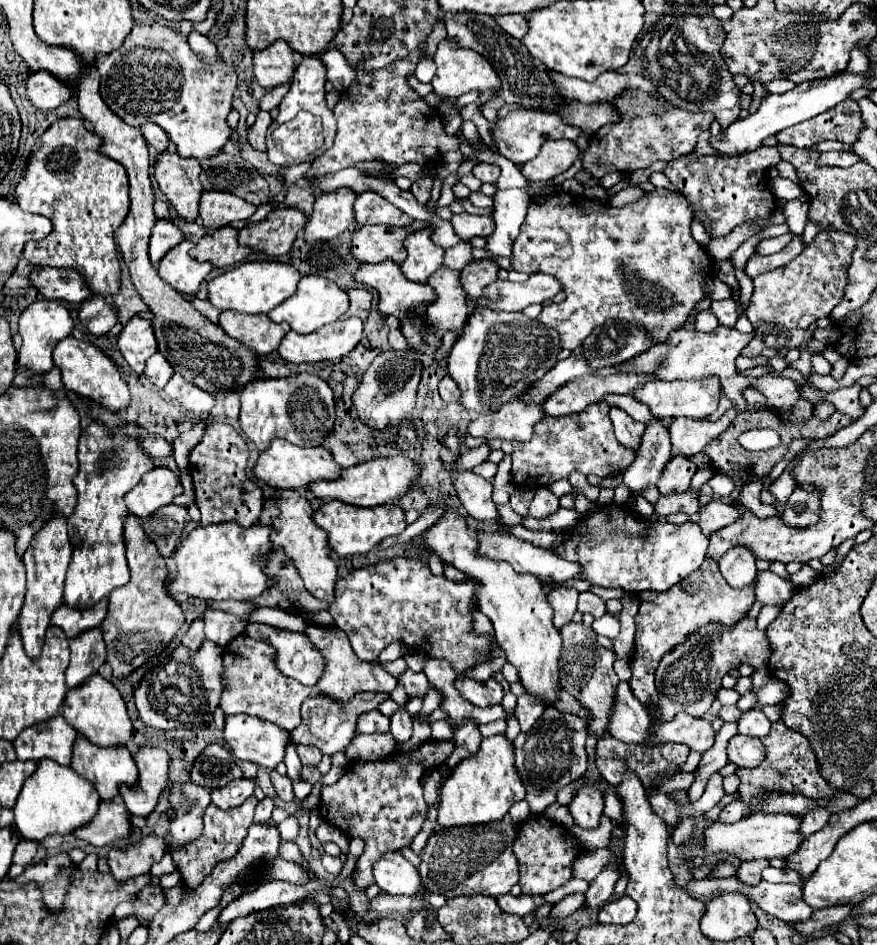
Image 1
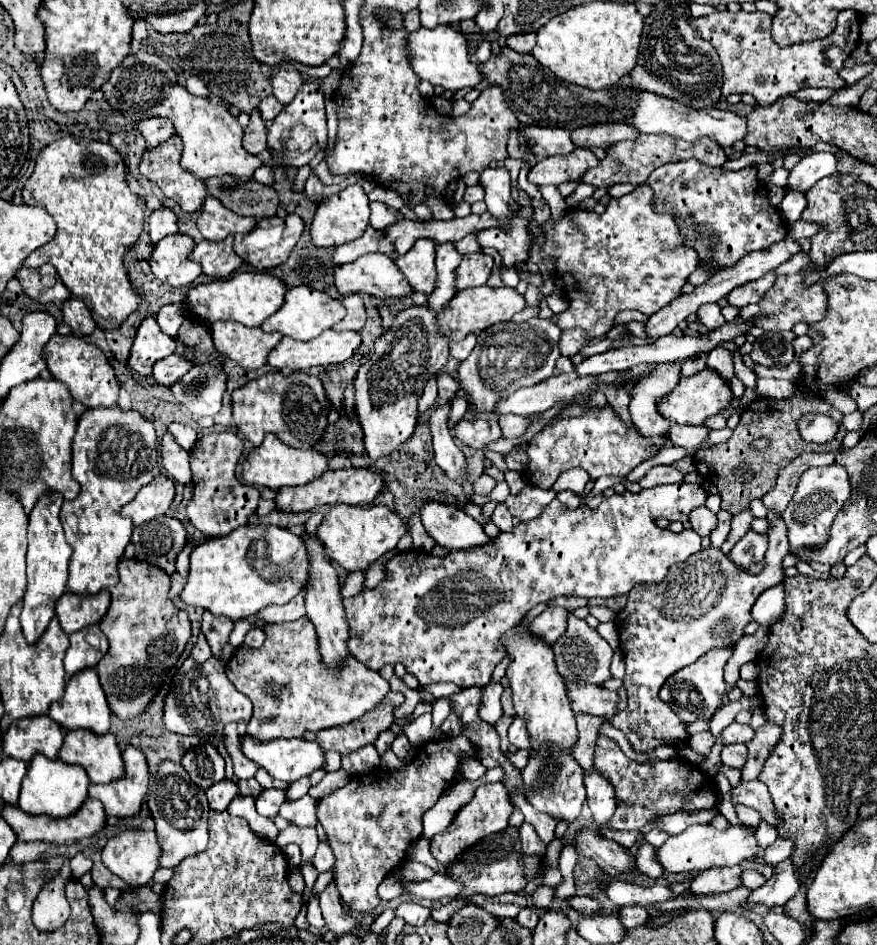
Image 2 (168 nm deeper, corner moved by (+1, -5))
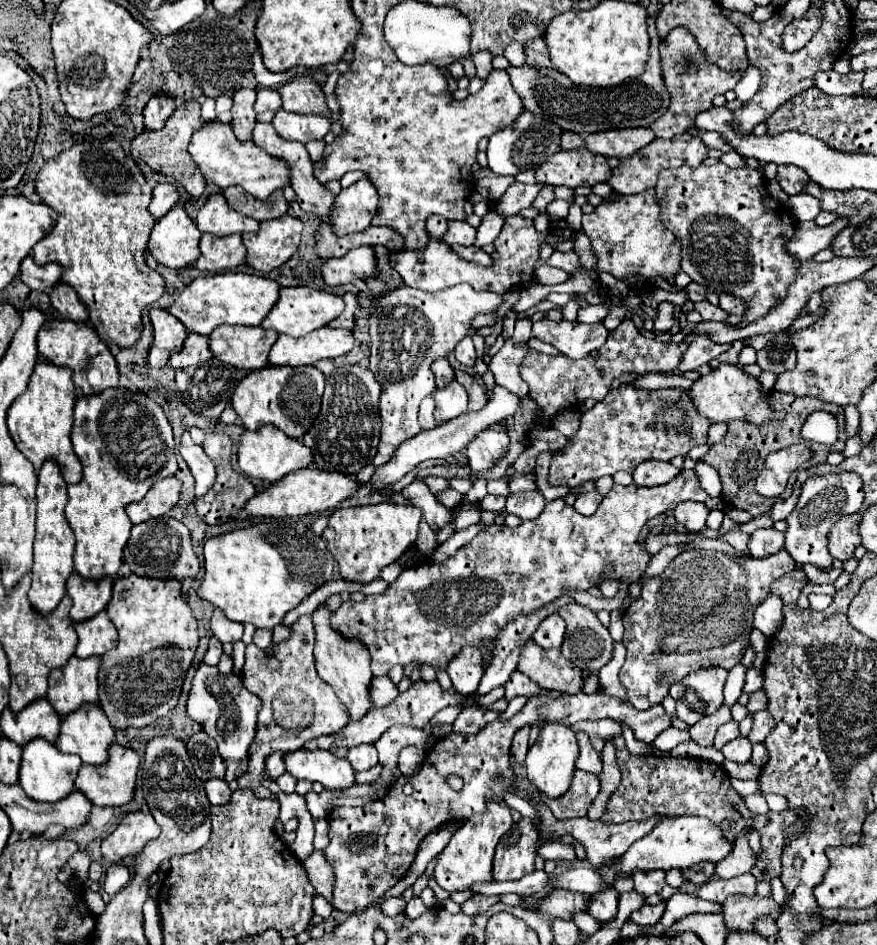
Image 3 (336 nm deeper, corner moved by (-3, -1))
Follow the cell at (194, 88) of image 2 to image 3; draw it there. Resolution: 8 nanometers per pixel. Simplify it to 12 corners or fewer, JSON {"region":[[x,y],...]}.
{"region":[[206,98],[201,105],[205,122],[216,119],[215,100]]}

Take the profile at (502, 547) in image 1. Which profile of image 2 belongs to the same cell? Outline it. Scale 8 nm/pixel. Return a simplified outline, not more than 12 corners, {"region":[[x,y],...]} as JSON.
{"region":[[437,501],[421,521],[447,551],[493,541],[473,517]]}

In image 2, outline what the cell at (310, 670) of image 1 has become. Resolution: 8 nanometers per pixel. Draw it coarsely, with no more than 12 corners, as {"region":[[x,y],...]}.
{"region":[[253,627],[245,635],[249,647],[261,647],[265,633],[259,627]]}

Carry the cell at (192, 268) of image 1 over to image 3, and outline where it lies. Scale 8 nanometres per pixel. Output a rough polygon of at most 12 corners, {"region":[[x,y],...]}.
{"region":[[177,203],[147,249],[181,269],[201,255],[203,233]]}

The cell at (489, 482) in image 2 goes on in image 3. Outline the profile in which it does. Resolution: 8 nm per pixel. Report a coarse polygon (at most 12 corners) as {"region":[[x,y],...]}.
{"region":[[487,495],[483,511],[503,511],[505,497]]}

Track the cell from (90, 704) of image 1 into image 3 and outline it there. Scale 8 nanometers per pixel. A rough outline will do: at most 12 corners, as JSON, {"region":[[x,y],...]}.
{"region":[[71,657],[49,675],[47,699],[63,717],[97,703],[101,657]]}

